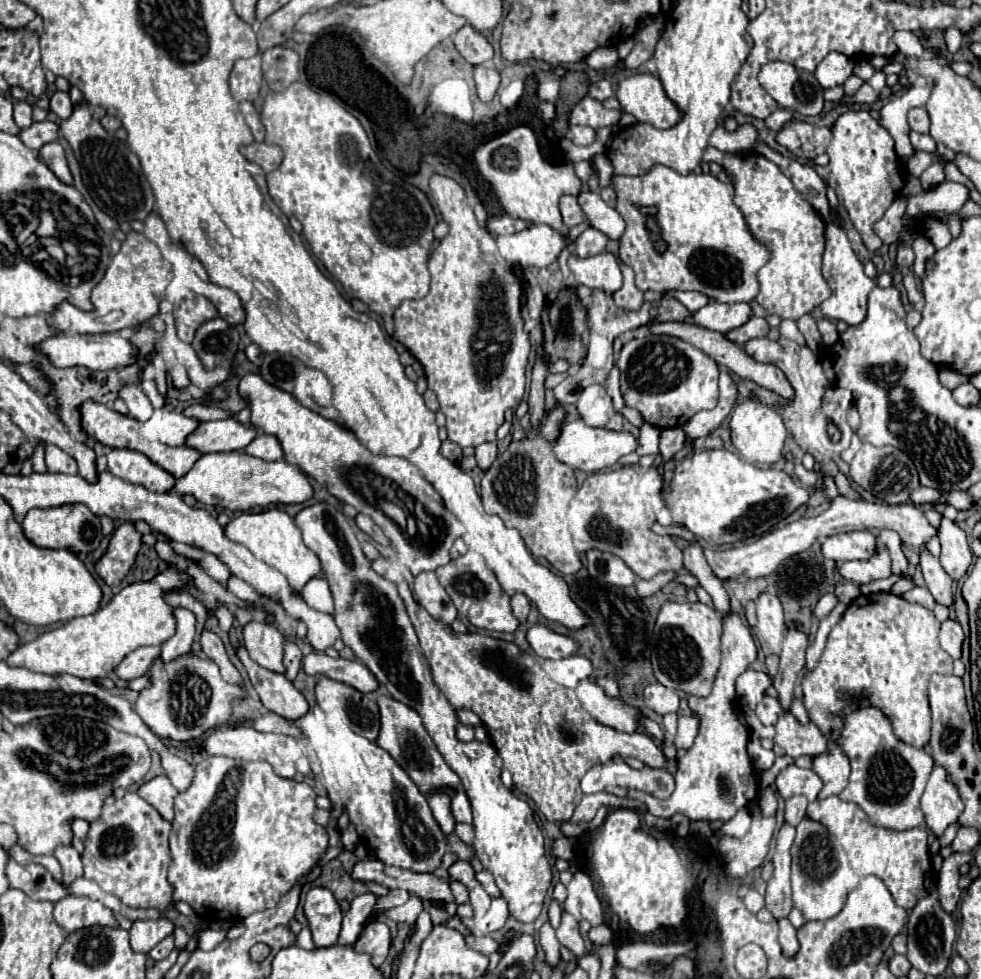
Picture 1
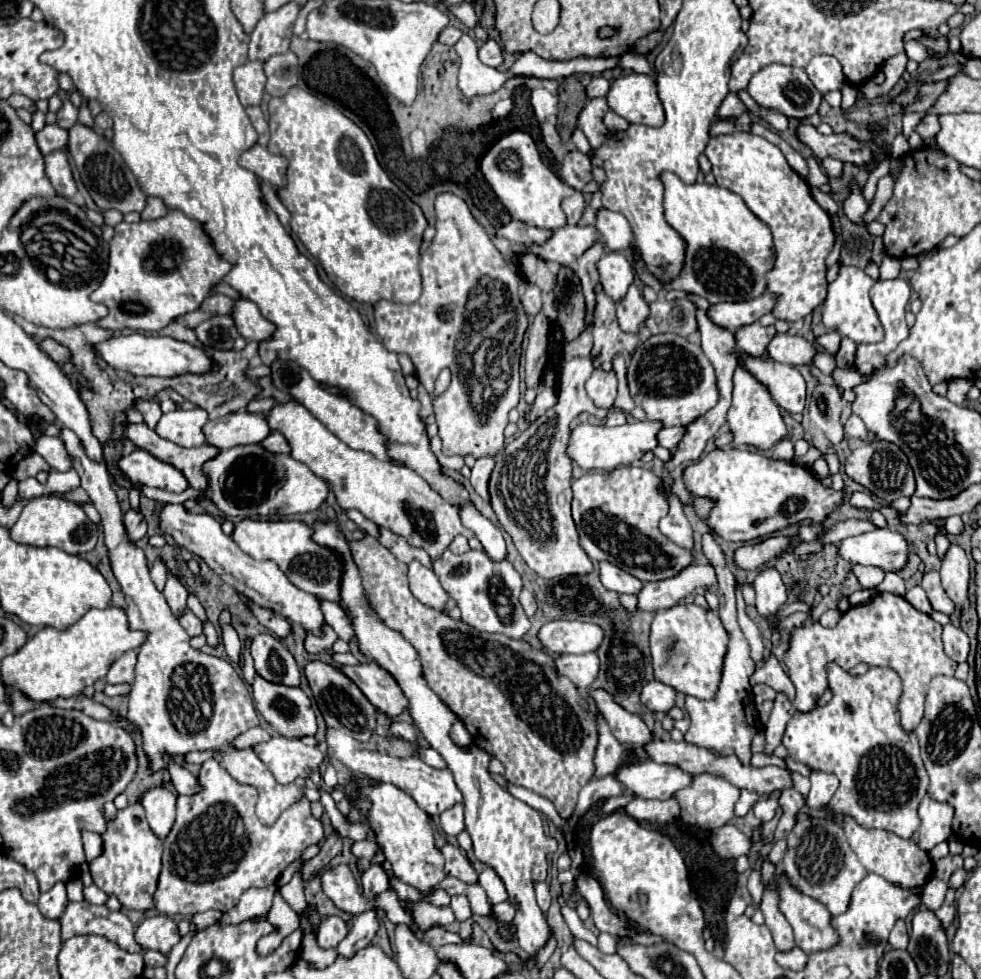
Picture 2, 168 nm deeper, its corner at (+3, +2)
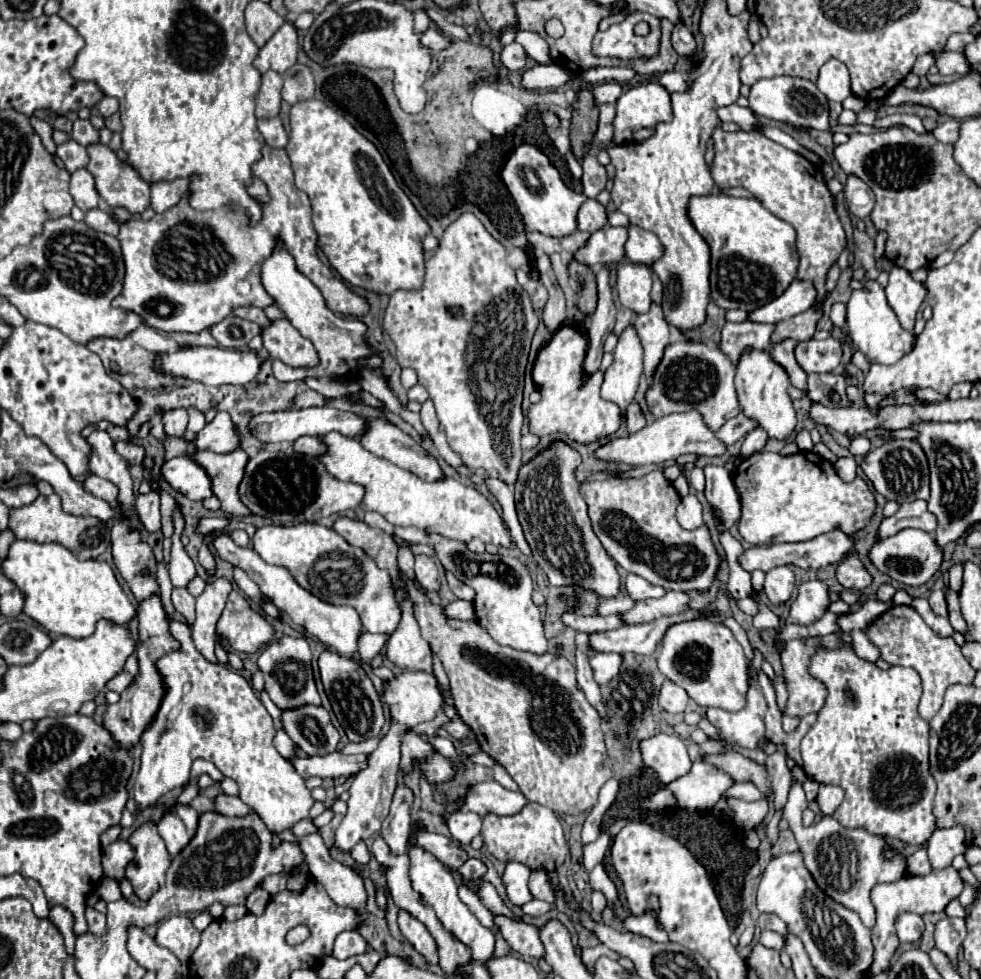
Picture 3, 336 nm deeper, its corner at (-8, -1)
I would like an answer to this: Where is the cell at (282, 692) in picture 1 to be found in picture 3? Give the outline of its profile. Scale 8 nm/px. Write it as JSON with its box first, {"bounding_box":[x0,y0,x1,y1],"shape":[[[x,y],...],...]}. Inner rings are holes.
{"bounding_box":[283,706,341,756],"shape":[[[303,706],[295,708],[295,712],[283,712],[283,726],[289,738],[309,756],[331,754],[341,740],[323,706]]]}

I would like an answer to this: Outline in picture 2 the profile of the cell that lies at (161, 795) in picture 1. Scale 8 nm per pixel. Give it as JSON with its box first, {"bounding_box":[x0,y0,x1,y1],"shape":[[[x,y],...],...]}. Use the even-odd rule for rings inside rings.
{"bounding_box":[140,787,176,839],"shape":[[[152,787],[142,795],[140,803],[146,809],[146,819],[152,827],[152,831],[160,839],[164,839],[170,833],[170,827],[174,821],[176,795],[166,787]]]}

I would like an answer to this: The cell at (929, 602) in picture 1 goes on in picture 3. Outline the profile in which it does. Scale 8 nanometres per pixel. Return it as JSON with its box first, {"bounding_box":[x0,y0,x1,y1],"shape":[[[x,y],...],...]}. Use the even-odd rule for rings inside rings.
{"bounding_box":[929,588,947,616],"shape":[[[947,588],[933,590],[931,596],[929,596],[929,604],[931,604],[933,612],[939,614],[939,616],[947,616],[947,600],[945,600],[945,596],[947,596]]]}

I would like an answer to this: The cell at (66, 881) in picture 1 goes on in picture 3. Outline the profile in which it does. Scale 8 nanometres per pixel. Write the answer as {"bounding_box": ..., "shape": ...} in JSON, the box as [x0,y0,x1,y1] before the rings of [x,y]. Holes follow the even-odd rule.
{"bounding_box":[49,906,75,954],"shape":[[[55,906],[51,912],[49,912],[49,920],[59,928],[59,932],[63,934],[65,938],[65,946],[67,946],[67,952],[73,954],[75,952],[75,934],[73,934],[73,916],[71,912],[67,912],[65,908],[59,908]]]}

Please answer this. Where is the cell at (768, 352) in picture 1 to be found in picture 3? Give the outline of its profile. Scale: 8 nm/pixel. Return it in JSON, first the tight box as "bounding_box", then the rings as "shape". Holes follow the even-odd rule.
{"bounding_box":[795,336,843,374],"shape":[[[833,336],[825,340],[807,340],[803,344],[797,344],[795,358],[807,374],[831,372],[841,364],[843,342]]]}

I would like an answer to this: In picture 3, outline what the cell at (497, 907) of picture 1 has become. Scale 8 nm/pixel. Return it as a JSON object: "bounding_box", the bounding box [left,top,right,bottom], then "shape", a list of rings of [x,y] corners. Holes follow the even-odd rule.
{"bounding_box":[523,900,553,916],"shape":[[[531,900],[523,906],[523,912],[529,914],[529,916],[541,916],[541,914],[547,914],[549,910],[553,908],[551,902],[545,902],[545,900]]]}

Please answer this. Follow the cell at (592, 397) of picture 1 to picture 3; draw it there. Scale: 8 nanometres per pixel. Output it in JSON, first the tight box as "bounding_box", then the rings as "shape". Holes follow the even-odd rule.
{"bounding_box":[601,326,643,408],"shape":[[[627,326],[619,334],[613,356],[613,364],[605,370],[601,396],[603,400],[619,404],[619,408],[627,408],[635,396],[643,372],[643,346],[633,326]]]}

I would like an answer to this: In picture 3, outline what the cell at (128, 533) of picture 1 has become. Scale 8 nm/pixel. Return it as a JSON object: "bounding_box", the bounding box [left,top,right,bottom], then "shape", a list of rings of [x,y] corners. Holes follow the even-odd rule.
{"bounding_box":[137,490,161,532],"shape":[[[151,490],[149,494],[137,496],[137,512],[139,512],[139,520],[147,532],[159,532],[161,530],[159,494],[155,490]]]}

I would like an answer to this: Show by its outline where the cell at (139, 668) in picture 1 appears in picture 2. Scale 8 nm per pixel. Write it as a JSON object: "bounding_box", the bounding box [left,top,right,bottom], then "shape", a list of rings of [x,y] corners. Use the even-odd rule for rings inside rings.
{"bounding_box":[108,651,136,683],"shape":[[[126,651],[108,671],[108,683],[132,683],[136,669],[136,651]]]}

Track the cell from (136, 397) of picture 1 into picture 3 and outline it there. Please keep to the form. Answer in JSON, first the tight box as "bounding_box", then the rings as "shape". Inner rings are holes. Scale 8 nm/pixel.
{"bounding_box":[163,408,187,438],"shape":[[[179,408],[179,410],[169,410],[163,414],[163,424],[165,424],[165,432],[167,436],[177,436],[181,438],[187,430],[187,410]]]}

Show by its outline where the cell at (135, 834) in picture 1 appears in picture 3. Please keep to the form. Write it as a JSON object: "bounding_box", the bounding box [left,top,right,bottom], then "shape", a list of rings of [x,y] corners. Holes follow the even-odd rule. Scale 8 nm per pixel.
{"bounding_box":[127,822,171,900],"shape":[[[153,822],[135,830],[129,844],[135,848],[135,860],[127,866],[127,878],[131,880],[135,894],[141,900],[149,900],[165,884],[171,856]]]}

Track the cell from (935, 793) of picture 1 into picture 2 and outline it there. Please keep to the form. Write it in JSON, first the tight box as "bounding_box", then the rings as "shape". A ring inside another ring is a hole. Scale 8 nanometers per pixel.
{"bounding_box":[918,795,954,851],"shape":[[[926,795],[918,807],[918,815],[922,819],[922,825],[918,829],[920,849],[930,851],[936,843],[946,841],[948,835],[952,833],[952,817],[954,817],[952,805],[936,801],[930,795]]]}

